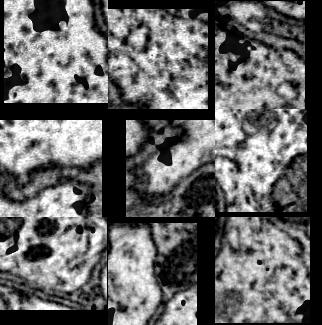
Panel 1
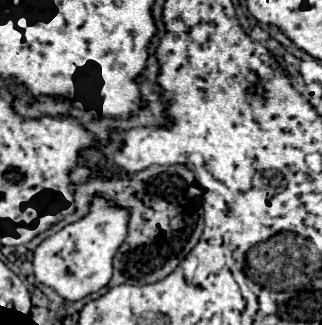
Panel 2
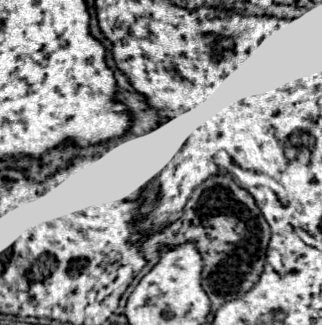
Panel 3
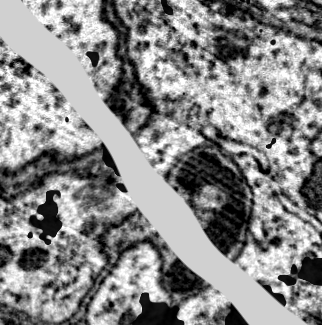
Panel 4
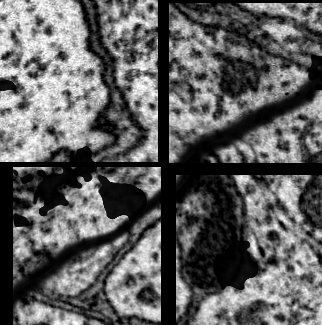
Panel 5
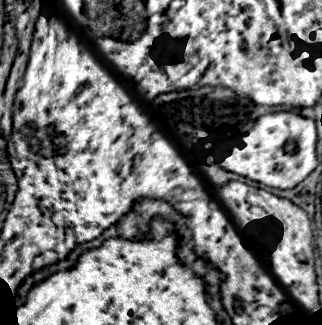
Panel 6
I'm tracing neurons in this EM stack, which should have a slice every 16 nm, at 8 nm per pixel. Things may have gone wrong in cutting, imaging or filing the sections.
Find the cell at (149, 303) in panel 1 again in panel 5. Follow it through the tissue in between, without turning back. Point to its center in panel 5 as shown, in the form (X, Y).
(147, 284)

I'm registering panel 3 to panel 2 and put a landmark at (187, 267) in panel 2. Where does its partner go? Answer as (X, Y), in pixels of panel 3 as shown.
(274, 261)

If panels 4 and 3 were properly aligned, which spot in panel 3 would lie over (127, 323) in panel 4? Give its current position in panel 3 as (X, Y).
(169, 319)

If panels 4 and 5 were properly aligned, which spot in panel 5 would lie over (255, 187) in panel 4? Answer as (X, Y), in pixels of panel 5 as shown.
(246, 194)

